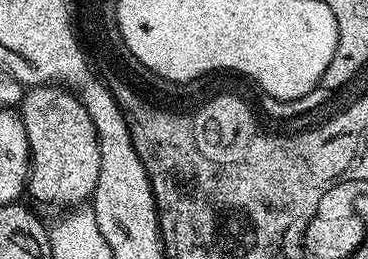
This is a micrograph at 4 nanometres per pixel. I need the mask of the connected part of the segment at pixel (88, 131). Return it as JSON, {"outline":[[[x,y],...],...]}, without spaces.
{"outline":[[[30,86],[21,97],[19,113],[29,145],[28,197],[33,197],[45,206],[68,207],[70,204],[88,203],[99,180],[99,140],[81,99],[73,91],[59,86]]]}

